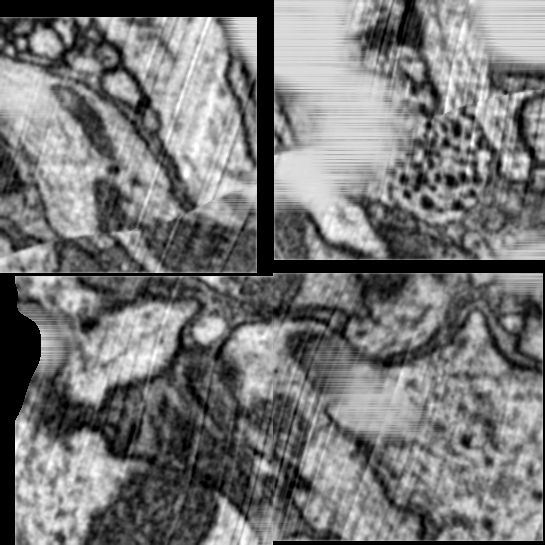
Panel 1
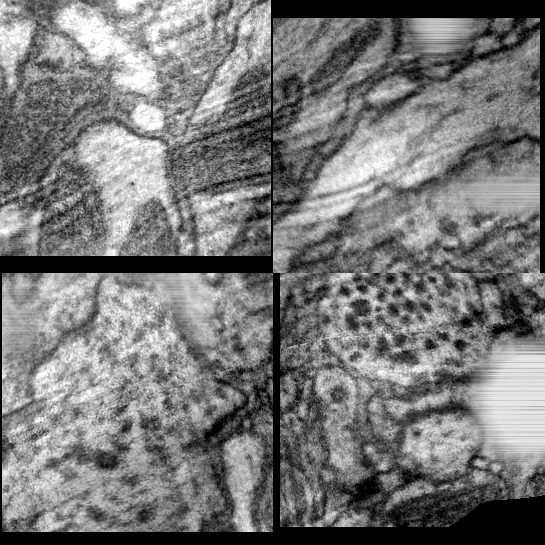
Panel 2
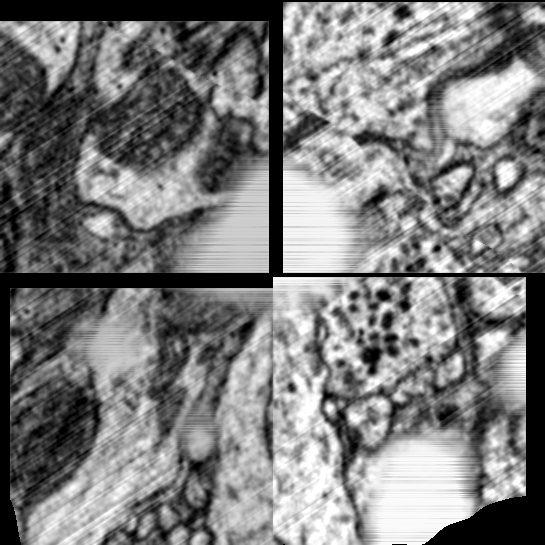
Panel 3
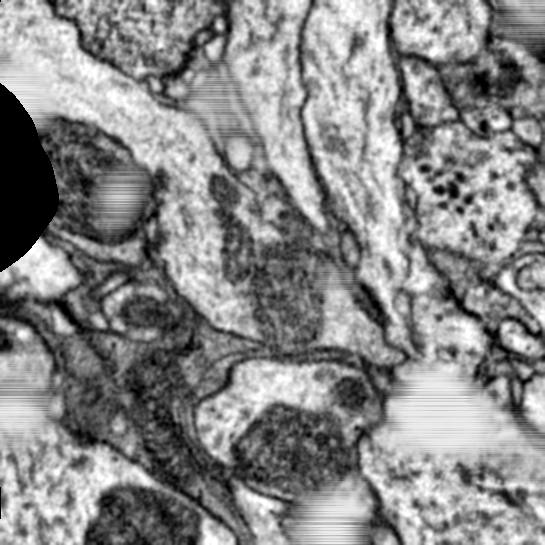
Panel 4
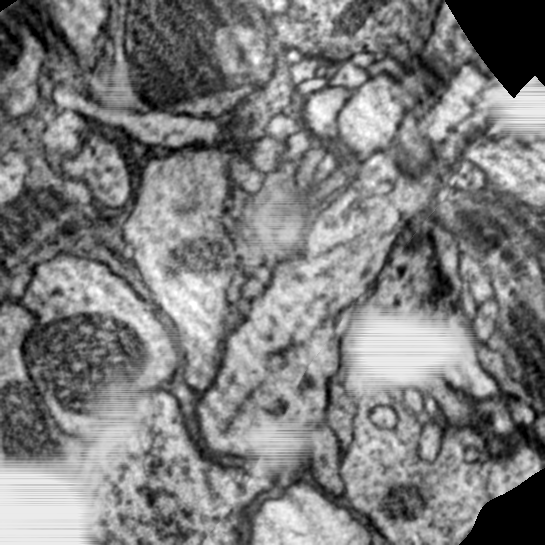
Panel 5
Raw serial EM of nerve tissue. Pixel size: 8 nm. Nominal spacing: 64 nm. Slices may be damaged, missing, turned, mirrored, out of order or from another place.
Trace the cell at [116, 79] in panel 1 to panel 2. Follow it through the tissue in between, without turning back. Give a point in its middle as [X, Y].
[383, 94]

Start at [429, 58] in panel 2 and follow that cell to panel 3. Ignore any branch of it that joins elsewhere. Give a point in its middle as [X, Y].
[195, 493]

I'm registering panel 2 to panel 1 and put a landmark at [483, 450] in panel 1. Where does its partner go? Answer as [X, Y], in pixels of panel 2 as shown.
[128, 438]

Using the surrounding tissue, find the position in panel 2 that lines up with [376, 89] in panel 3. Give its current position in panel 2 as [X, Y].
[167, 386]

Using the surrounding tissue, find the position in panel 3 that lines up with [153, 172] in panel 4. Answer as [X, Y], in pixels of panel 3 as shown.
[110, 433]

